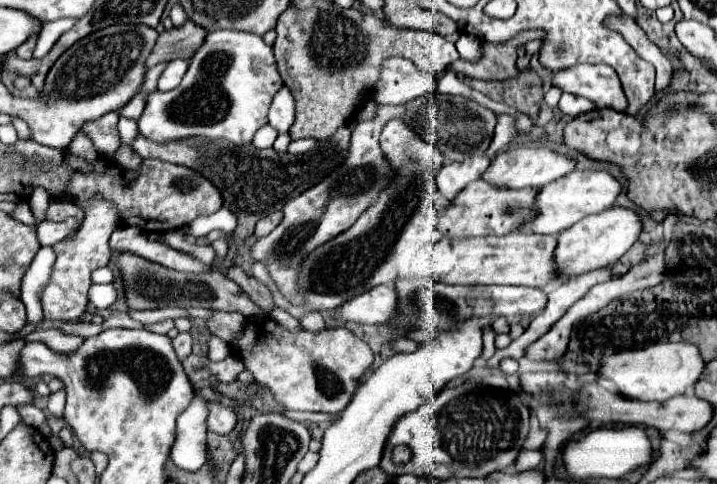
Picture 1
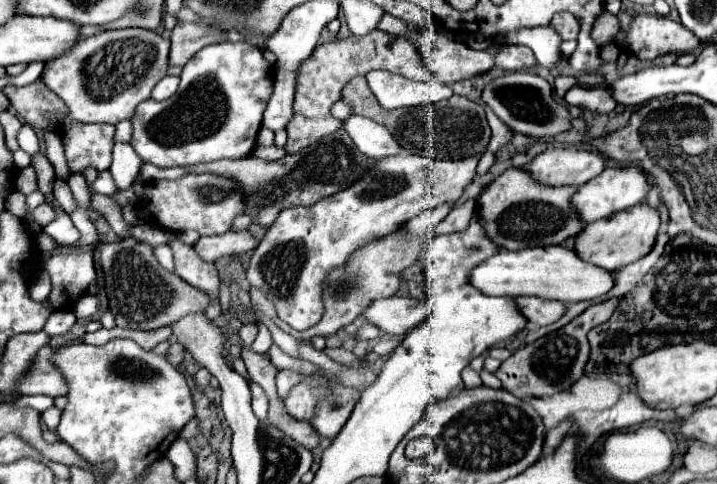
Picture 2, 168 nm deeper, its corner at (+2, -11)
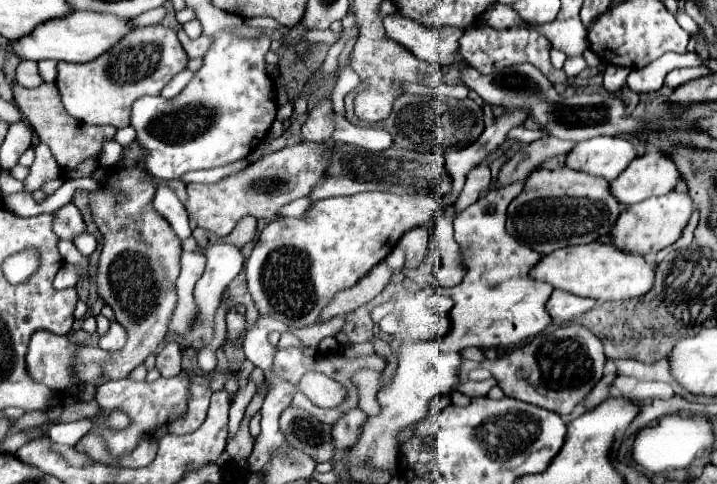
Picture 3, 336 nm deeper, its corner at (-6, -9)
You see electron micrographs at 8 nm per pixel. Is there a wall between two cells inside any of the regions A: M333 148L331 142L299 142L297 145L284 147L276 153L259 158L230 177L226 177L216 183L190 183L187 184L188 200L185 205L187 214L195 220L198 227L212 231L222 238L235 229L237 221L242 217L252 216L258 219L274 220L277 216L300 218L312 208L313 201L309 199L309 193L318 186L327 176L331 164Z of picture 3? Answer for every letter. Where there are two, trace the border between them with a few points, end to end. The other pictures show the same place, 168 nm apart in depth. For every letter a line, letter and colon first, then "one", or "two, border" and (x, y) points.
A: two, border (308, 196), (304, 195), (292, 200), (278, 213), (279, 215)

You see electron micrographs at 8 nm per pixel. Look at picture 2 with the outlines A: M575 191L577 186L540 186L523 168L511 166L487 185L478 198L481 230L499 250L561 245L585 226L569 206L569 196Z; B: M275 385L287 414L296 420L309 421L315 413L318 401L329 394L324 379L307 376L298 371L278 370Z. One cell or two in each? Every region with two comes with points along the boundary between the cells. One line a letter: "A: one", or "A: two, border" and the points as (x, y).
A: one
B: two, border (306, 375), (289, 391), (284, 401)

